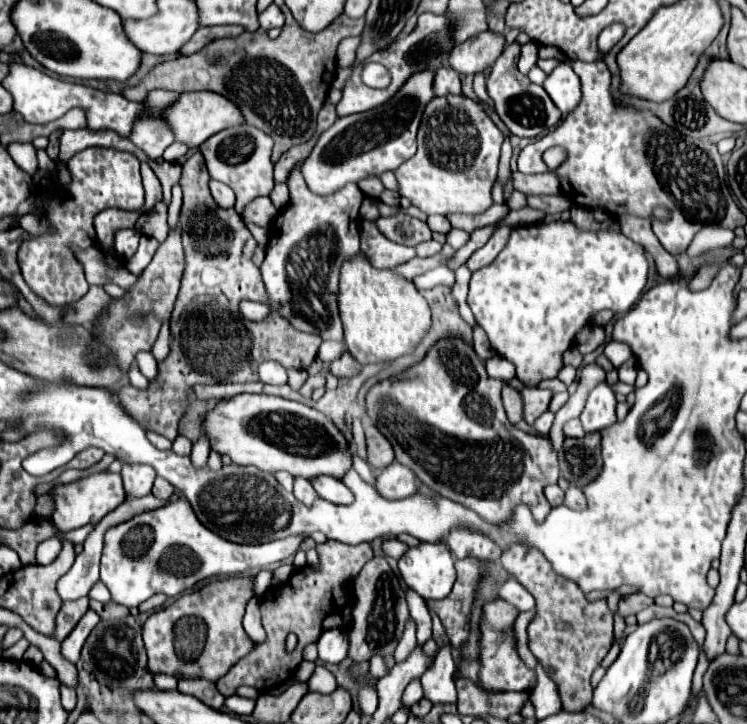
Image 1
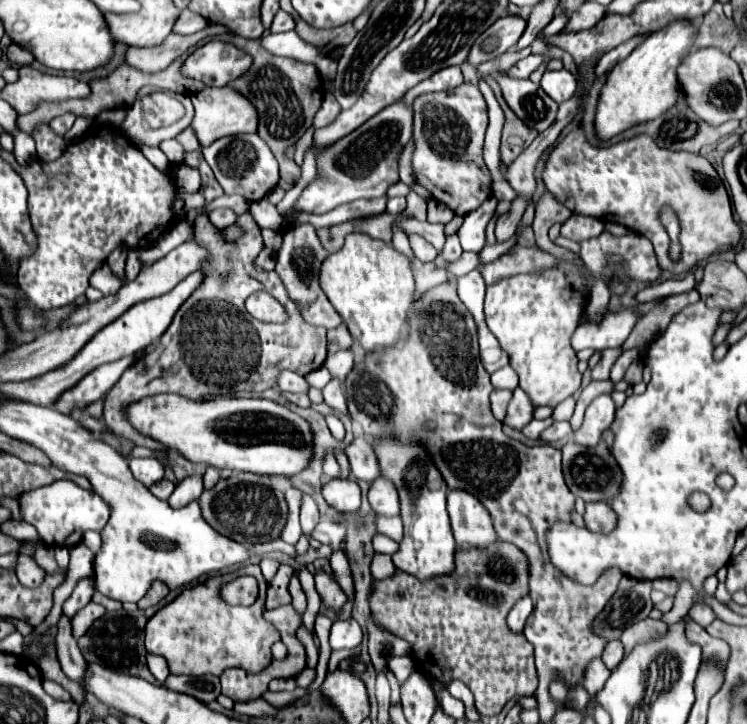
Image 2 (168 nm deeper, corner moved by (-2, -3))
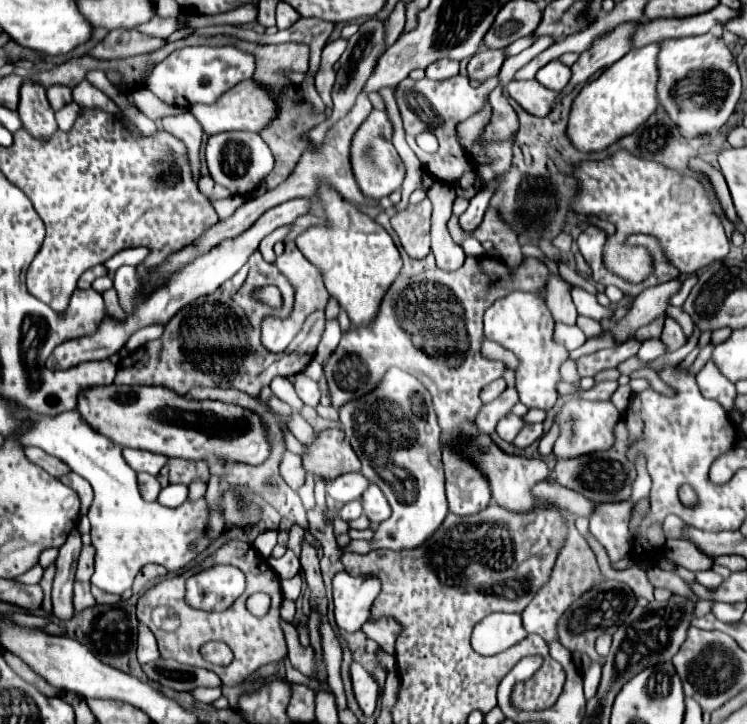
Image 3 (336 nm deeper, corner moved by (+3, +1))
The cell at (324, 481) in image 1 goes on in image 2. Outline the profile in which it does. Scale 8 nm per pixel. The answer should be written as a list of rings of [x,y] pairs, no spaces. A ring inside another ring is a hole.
[[[330,479],[322,487],[324,499],[340,513],[354,513],[360,509],[360,485],[350,479]]]

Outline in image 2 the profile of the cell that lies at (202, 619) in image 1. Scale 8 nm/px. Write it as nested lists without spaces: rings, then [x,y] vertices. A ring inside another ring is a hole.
[[[258,565],[242,567],[230,575],[216,575],[198,583],[190,589],[184,589],[172,603],[156,611],[146,623],[146,649],[162,655],[168,661],[170,673],[174,675],[220,675],[228,667],[240,667],[244,671],[258,673],[272,661],[272,645],[280,641],[280,631],[264,619],[264,601],[266,601],[268,581],[260,573]],[[236,575],[252,575],[258,579],[260,595],[250,607],[232,607],[226,605],[218,589],[222,583],[230,581]]]

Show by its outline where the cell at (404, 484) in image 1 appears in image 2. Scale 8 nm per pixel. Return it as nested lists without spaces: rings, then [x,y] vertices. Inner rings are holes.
[[[376,479],[370,485],[368,491],[368,501],[370,507],[376,515],[382,517],[394,517],[400,513],[400,503],[398,503],[398,495],[396,495],[396,487],[392,487],[392,483],[388,483],[386,479]]]

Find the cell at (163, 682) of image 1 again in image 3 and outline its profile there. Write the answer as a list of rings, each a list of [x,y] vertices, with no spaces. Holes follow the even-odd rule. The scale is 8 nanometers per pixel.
[[[139,625],[139,643],[137,643],[137,659],[141,665],[147,665],[147,663],[153,663],[155,659],[159,659],[159,649],[157,649],[157,641],[153,637],[153,633]]]

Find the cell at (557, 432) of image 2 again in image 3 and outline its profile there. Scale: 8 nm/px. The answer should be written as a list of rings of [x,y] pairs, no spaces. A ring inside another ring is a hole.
[[[541,423],[525,425],[525,427],[521,429],[521,433],[515,437],[513,443],[515,443],[517,447],[527,447],[527,445],[531,445],[533,441],[541,439],[541,435],[543,435],[543,425],[541,425]]]

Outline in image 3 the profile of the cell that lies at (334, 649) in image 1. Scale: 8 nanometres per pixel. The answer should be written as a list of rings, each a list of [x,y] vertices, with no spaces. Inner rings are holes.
[[[337,573],[333,579],[333,603],[337,629],[355,633],[369,619],[371,603],[379,593],[379,579],[357,579],[349,573]]]

